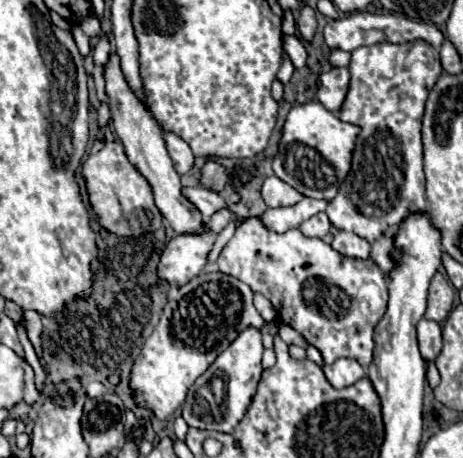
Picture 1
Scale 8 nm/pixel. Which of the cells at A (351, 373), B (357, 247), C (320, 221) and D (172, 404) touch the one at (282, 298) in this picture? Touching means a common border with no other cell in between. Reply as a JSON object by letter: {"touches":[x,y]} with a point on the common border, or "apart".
{"A":{"touches":[336,359]},"B":{"touches":[346,255]},"C":{"touches":[308,235]},"D":{"touches":[237,279]}}

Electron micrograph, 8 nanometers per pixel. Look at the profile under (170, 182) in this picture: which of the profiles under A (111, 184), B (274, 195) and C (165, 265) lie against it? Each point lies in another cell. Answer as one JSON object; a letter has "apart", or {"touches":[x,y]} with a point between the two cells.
{"A":{"touches":[135,167]},"B":"apart","C":{"touches":[192,232]}}

